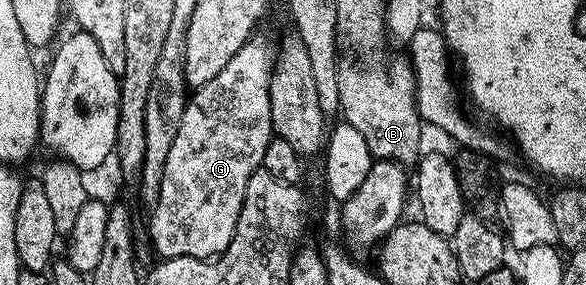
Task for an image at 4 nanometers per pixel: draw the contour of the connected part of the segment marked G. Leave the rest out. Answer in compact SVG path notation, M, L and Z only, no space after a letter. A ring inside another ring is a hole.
M256 33L251 36L251 39L245 43L236 53L227 65L221 69L216 77L197 88L188 100L185 107L185 113L178 129L178 135L172 143L172 148L166 157L164 171L161 179L161 187L159 191L159 200L157 205L152 209L152 241L160 253L161 258L174 258L176 256L184 256L188 259L205 259L210 260L221 255L226 251L228 245L235 235L235 230L238 228L239 215L243 209L244 197L247 195L248 181L251 180L252 173L259 170L262 165L264 152L268 147L268 141L273 139L273 127L271 125L271 73L274 69L274 60L276 58L274 45L271 45L270 39L266 35Z

